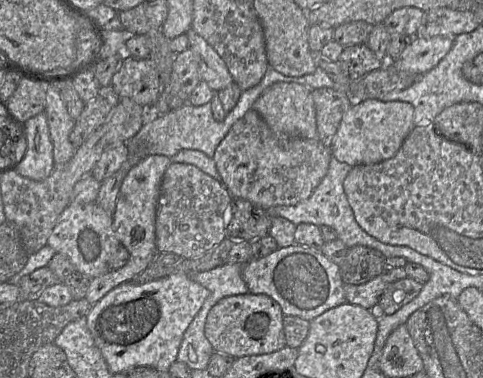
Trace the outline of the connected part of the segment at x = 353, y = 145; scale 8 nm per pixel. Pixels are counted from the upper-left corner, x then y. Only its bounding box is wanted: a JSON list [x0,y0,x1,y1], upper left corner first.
[330,99,414,167]

